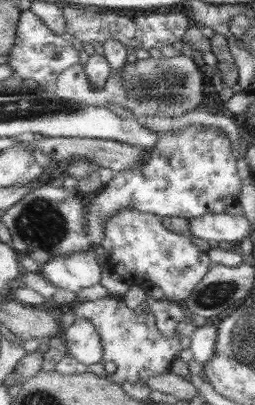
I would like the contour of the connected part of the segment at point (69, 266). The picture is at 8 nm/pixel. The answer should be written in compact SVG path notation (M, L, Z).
M92 252L61 256L40 266L40 273L59 288L78 293L102 279L102 265Z

